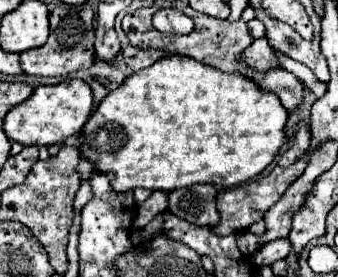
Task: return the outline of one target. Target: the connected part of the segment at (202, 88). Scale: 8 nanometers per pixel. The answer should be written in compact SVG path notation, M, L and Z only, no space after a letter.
M168 54L160 60L156 60L150 68L144 68L136 74L132 74L130 78L124 80L124 84L120 84L114 92L110 92L110 96L106 96L100 106L94 110L94 114L90 116L90 120L86 122L86 126L82 128L82 132L78 134L80 140L80 156L86 158L90 164L96 166L98 172L112 172L114 180L110 182L112 188L116 192L128 192L134 188L148 188L148 190L162 190L162 192L172 192L176 188L186 188L192 184L218 184L222 188L232 188L240 182L252 180L254 176L258 176L270 162L272 158L278 154L282 142L284 142L284 126L286 126L286 118L288 118L288 110L280 104L278 96L272 92L262 92L250 78L240 76L240 74L226 74L226 72L218 72L216 68L204 66L200 62L196 62L194 58L188 56L178 56L178 54Z

